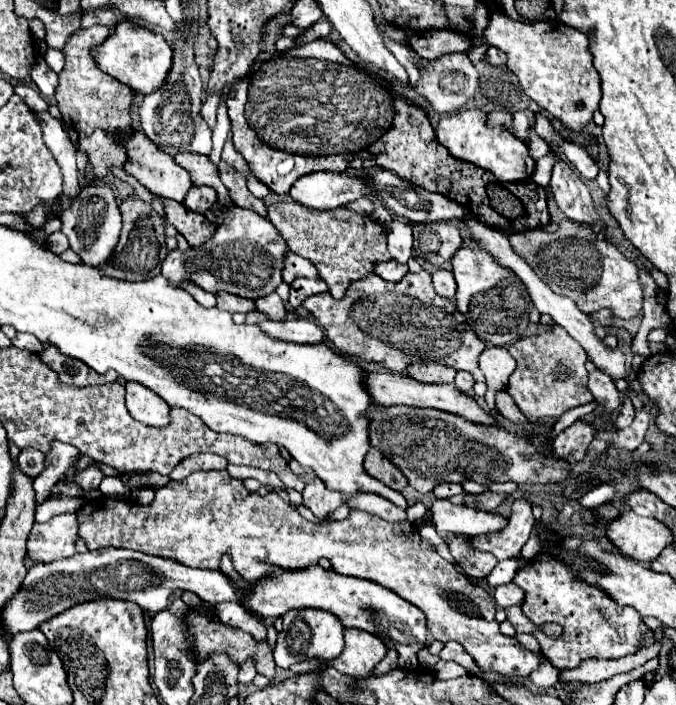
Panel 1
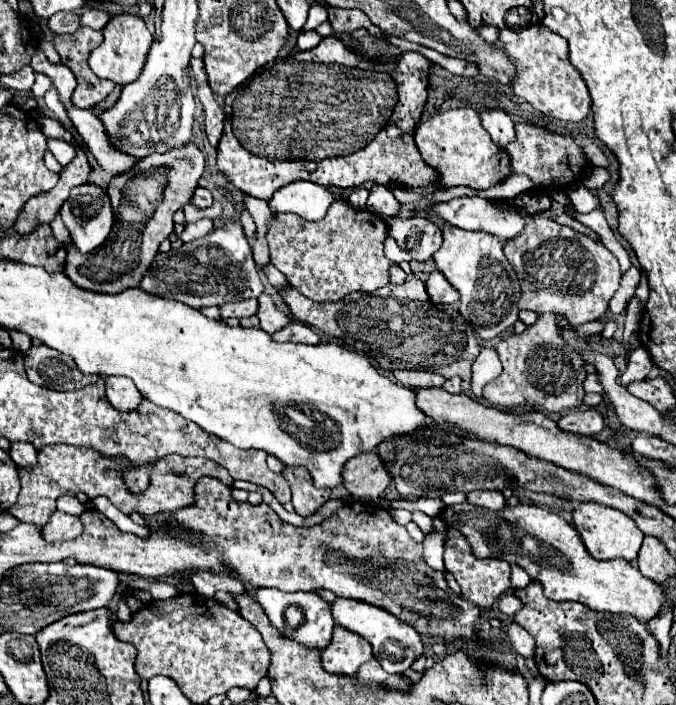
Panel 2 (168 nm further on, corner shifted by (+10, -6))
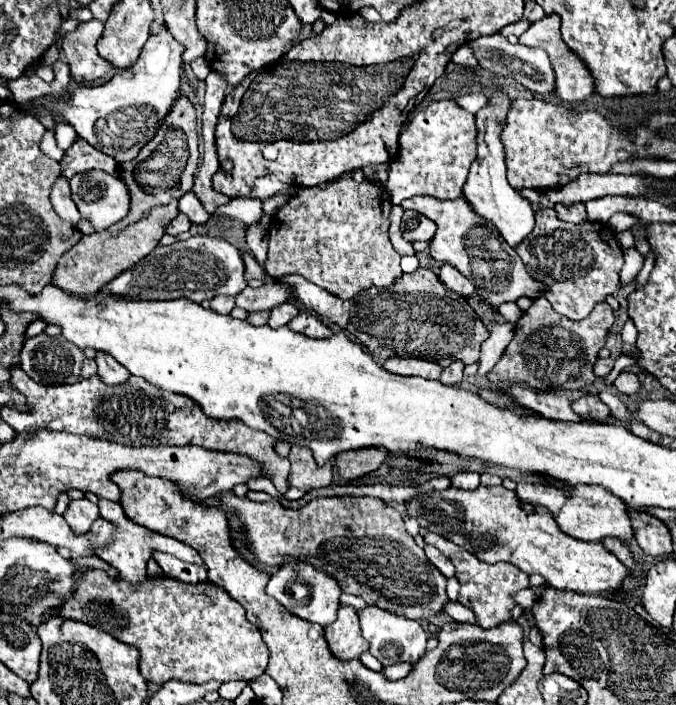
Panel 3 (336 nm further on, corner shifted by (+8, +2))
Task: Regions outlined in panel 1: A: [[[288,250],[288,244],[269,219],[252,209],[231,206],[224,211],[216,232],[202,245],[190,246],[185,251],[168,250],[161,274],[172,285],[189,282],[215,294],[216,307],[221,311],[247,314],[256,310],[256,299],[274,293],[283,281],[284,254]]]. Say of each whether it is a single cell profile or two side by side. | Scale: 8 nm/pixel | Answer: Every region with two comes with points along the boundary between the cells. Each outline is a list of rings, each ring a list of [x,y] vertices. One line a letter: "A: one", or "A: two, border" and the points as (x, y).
A: two, border (214, 293), (218, 291), (229, 292), (254, 300)

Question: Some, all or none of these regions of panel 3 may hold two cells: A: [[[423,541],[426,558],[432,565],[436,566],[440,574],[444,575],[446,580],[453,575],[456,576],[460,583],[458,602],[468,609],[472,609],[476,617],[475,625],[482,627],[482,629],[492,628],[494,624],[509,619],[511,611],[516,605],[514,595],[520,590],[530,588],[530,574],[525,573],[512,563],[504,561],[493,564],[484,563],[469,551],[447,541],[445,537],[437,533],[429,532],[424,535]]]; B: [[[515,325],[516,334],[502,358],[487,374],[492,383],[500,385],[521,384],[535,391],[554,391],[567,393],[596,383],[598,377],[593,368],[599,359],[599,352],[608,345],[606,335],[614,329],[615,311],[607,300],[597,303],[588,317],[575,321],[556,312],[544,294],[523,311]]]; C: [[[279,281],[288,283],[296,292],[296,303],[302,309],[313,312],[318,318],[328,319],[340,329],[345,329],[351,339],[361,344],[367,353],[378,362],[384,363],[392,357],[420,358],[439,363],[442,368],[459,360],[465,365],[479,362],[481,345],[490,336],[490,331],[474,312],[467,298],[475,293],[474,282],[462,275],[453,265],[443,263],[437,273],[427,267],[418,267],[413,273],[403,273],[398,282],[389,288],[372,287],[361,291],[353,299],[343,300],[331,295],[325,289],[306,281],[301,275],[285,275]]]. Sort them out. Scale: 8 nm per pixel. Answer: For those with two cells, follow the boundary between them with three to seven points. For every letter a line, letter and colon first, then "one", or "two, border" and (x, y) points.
A: two, border (425, 545), (435, 546), (454, 567), (455, 574)
B: one
C: two, border (437, 274), (439, 280), (447, 288), (466, 298)

